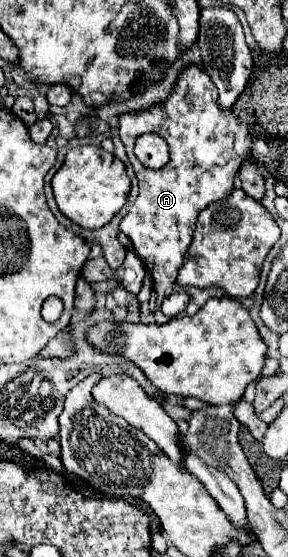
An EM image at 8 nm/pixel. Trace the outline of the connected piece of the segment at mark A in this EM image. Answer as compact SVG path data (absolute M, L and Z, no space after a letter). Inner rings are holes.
M188 65L180 71L172 93L156 105L150 105L146 111L122 113L118 117L120 139L126 147L128 159L136 169L140 183L140 193L132 205L134 211L120 221L120 231L132 239L134 251L144 261L146 269L152 273L152 283L156 291L156 323L166 323L166 317L160 311L162 299L174 291L186 291L190 303L182 315L194 315L208 299L222 299L224 293L218 287L212 289L184 289L178 285L176 275L182 269L186 247L192 243L192 233L198 221L198 213L220 199L226 199L234 189L234 177L244 155L252 149L252 137L248 127L238 121L232 109L218 105L218 91L208 79L208 75L198 65ZM140 133L158 133L170 147L170 161L162 169L144 167L134 155L134 141Z

